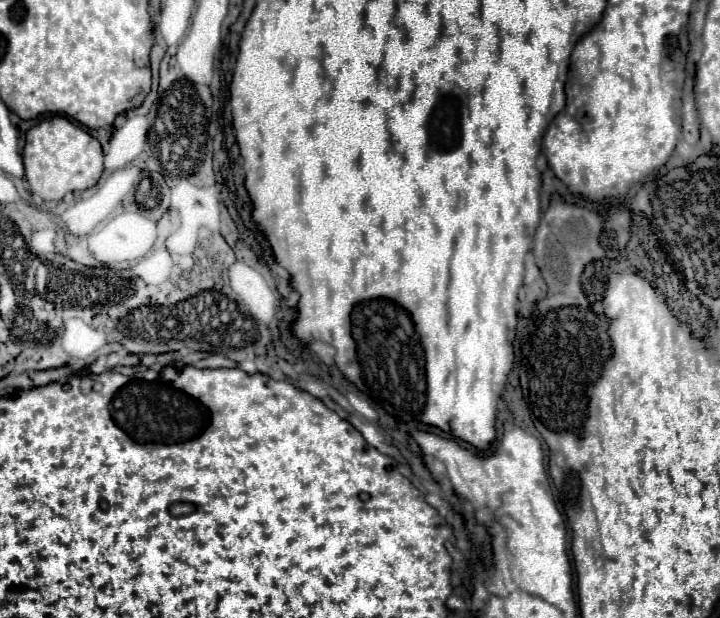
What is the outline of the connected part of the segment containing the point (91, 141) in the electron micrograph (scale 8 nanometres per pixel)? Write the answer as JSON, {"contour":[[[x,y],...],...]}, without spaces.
{"contour":[[[61,115],[43,119],[27,131],[23,163],[31,193],[53,201],[61,201],[69,191],[85,191],[95,187],[103,173],[103,153],[99,141]]]}

